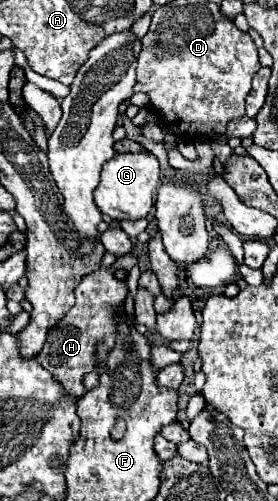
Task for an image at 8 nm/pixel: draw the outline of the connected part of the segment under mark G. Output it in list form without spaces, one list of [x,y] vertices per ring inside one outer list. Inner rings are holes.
[[[151,152],[115,154],[109,162],[105,162],[101,170],[101,182],[95,188],[95,206],[113,220],[145,218],[153,208],[153,200],[159,184],[161,184],[159,160]]]

